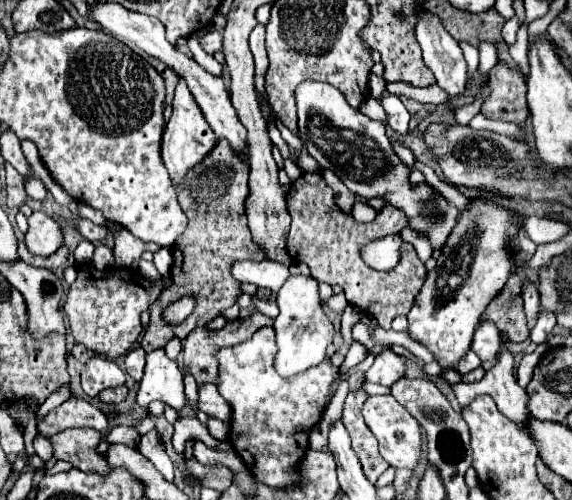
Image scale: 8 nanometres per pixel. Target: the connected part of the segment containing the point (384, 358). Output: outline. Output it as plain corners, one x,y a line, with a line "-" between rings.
384,350
378,354
370,370
366,370
368,382
378,382
384,386
392,386
400,378
406,376
406,360
392,350

